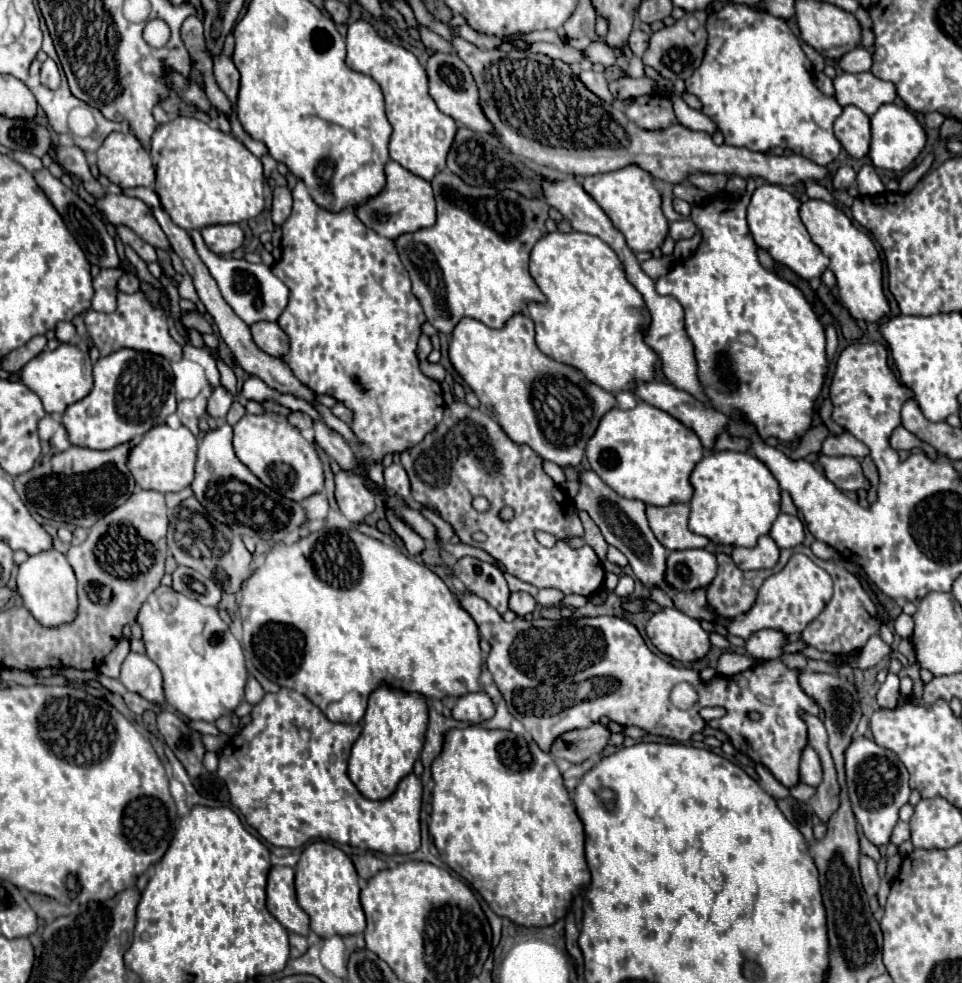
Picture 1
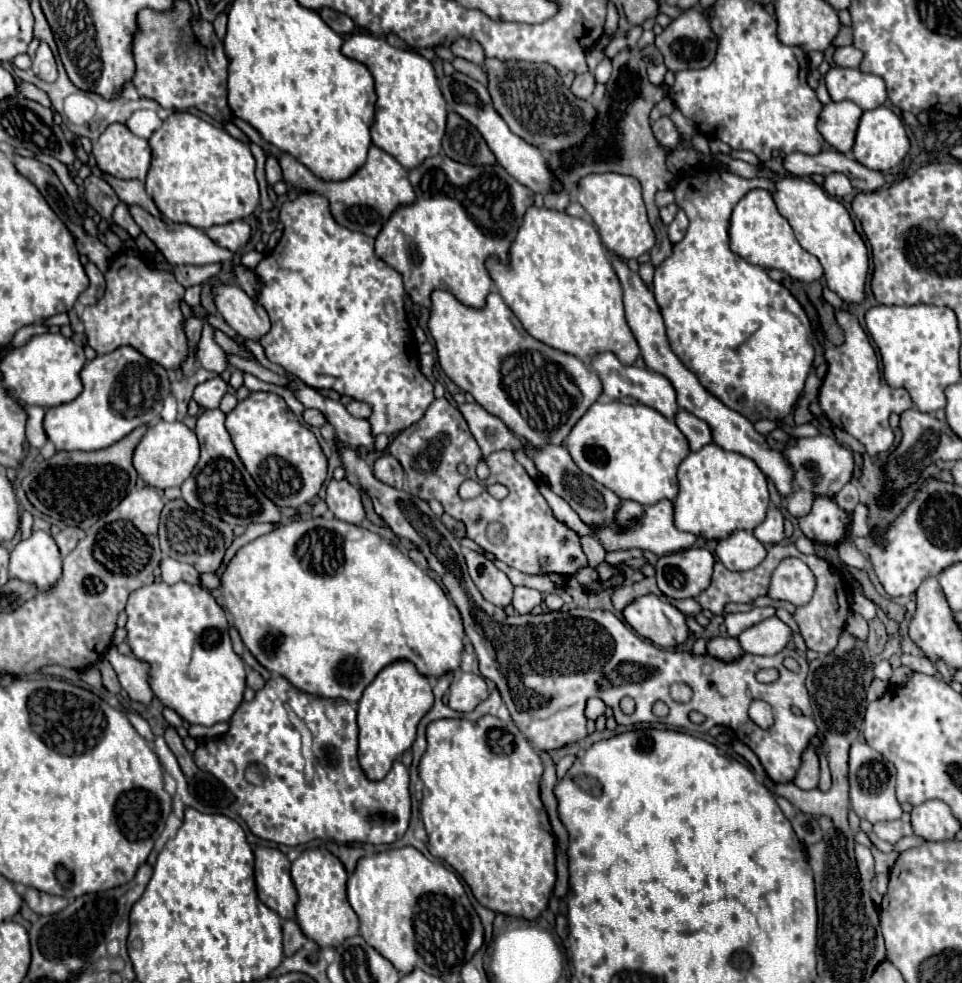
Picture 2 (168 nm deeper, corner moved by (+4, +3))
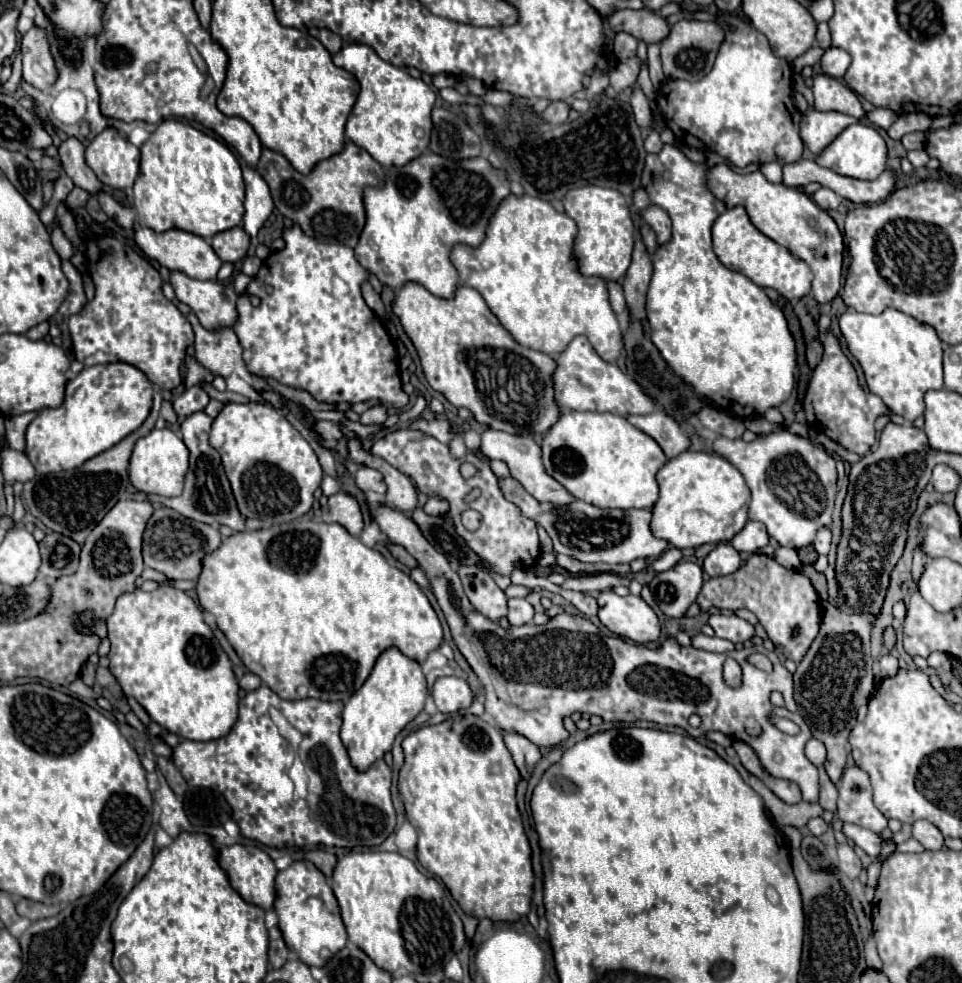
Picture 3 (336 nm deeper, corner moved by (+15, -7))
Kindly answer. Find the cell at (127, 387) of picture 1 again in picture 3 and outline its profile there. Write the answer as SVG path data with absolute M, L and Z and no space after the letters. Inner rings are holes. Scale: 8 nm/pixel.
M127 363L83 367L83 371L67 383L63 403L55 409L39 411L29 423L25 455L41 475L77 469L139 429L149 415L151 401L151 383L137 367Z

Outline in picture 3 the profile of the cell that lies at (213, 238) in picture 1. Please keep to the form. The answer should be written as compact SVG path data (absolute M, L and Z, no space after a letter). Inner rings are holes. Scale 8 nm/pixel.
M233 227L229 231L217 233L209 243L223 261L235 263L247 255L247 249L251 245L251 237L245 233L243 227Z

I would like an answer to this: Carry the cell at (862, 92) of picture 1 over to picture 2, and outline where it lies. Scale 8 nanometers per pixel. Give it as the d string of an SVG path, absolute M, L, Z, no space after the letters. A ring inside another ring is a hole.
M832 67L825 75L819 75L819 82L826 81L828 93L832 97L832 101L854 101L862 111L866 109L874 109L878 105L882 105L886 101L886 85L878 75L872 73L862 73L860 69L844 69L844 67Z

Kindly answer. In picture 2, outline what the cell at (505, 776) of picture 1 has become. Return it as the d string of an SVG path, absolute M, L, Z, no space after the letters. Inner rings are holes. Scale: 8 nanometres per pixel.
M484 715L478 721L468 721L468 719L438 719L438 721L432 721L426 729L426 739L428 739L428 749L420 759L418 771L420 771L420 779L424 781L424 797L422 797L420 813L422 813L426 833L430 837L430 841L428 841L430 853L436 859L442 859L450 867L454 867L460 873L460 877L468 883L474 897L484 907L492 909L494 913L522 917L522 919L528 919L528 921L536 919L548 907L548 901L552 897L552 889L554 889L554 883L556 883L556 837L552 833L552 825L550 825L548 813L544 809L544 803L540 801L540 777L544 773L544 763L540 761L540 755L532 749L532 745L526 741L526 737L518 731L518 727L514 723L500 721L498 717L492 717L492 715Z

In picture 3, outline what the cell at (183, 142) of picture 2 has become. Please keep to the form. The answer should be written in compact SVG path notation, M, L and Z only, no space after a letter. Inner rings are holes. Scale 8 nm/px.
M163 121L141 147L141 167L135 181L135 211L139 223L157 233L183 229L203 239L233 229L243 219L245 183L233 151L219 139L181 121Z

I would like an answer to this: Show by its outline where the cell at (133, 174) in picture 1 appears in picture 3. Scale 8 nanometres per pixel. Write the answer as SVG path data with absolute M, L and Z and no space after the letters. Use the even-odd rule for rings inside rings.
M117 129L101 131L85 151L87 165L107 187L131 193L139 173L139 149Z

